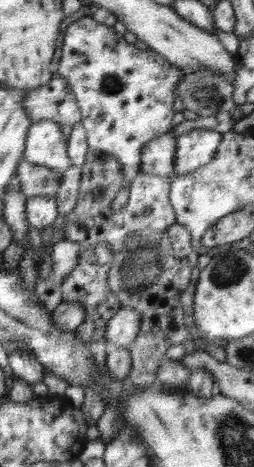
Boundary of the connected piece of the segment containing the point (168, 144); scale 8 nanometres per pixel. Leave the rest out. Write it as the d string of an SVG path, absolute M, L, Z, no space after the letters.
M165 134L151 140L141 150L141 170L173 178L173 164L177 154L177 135Z

